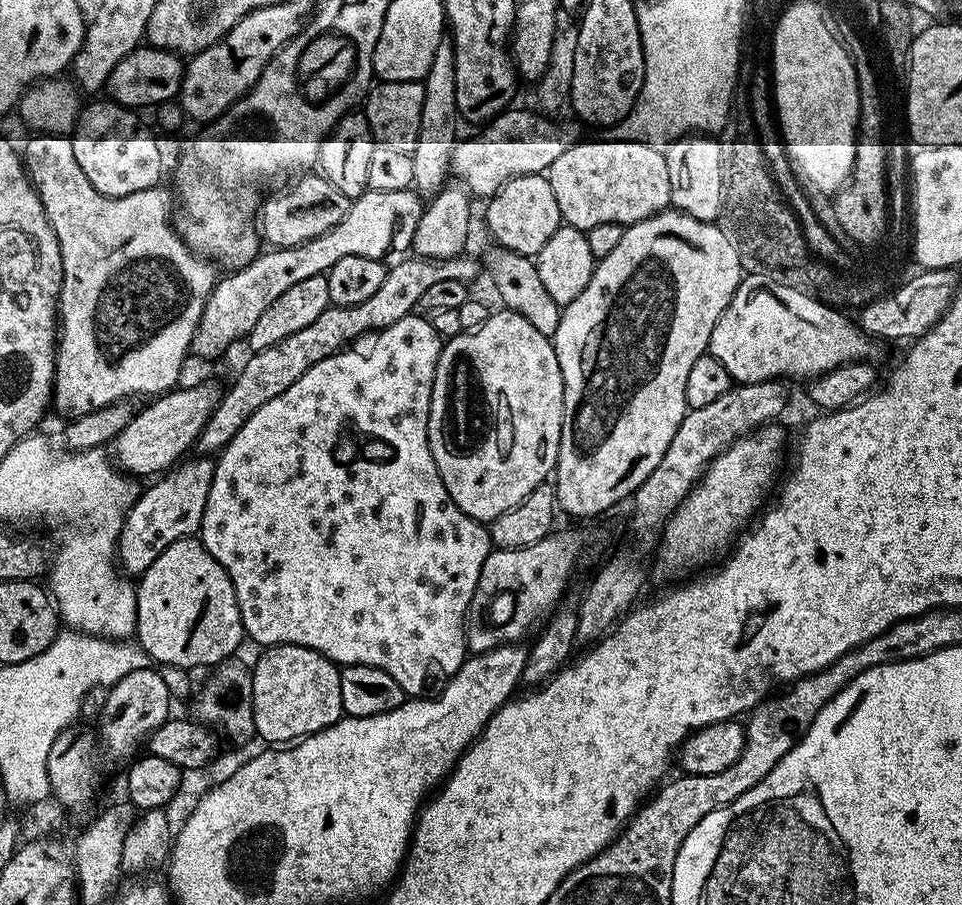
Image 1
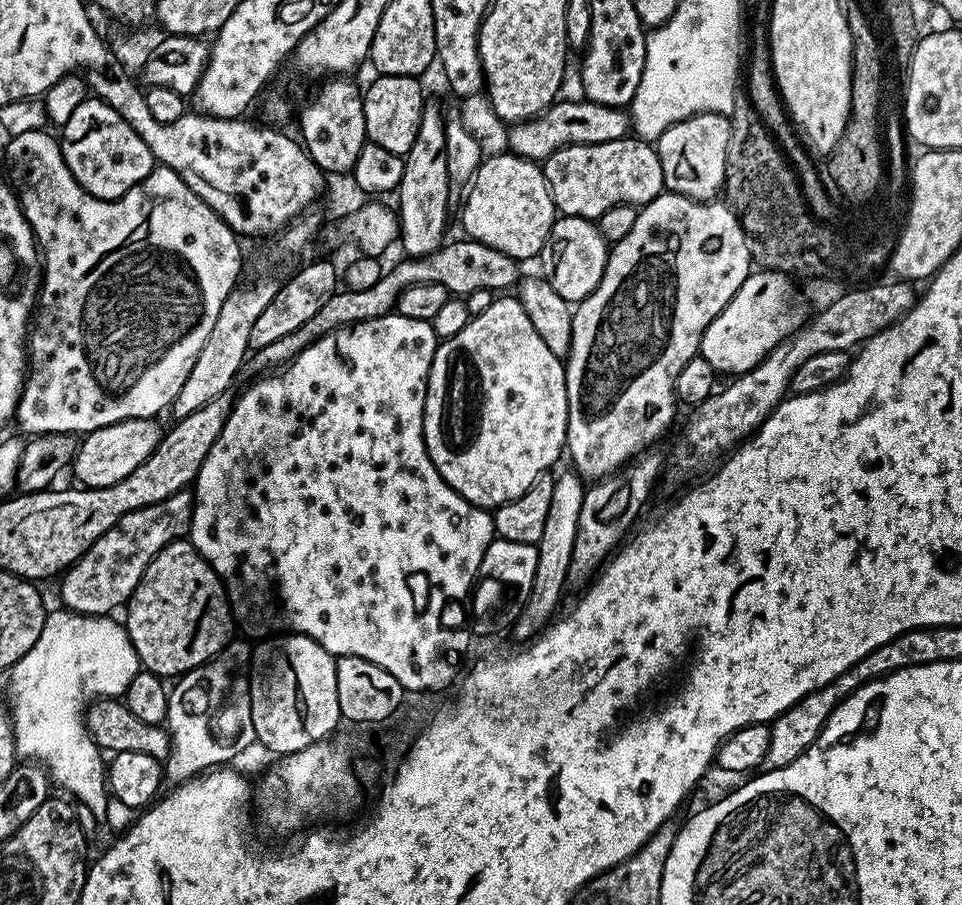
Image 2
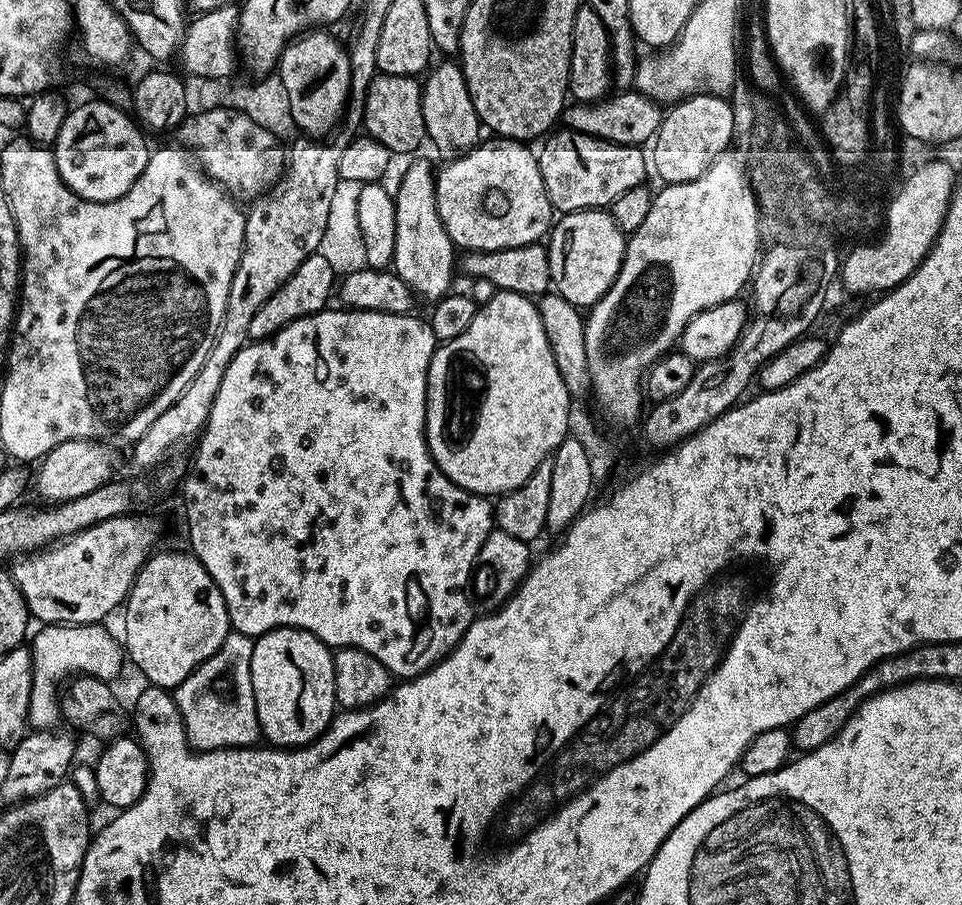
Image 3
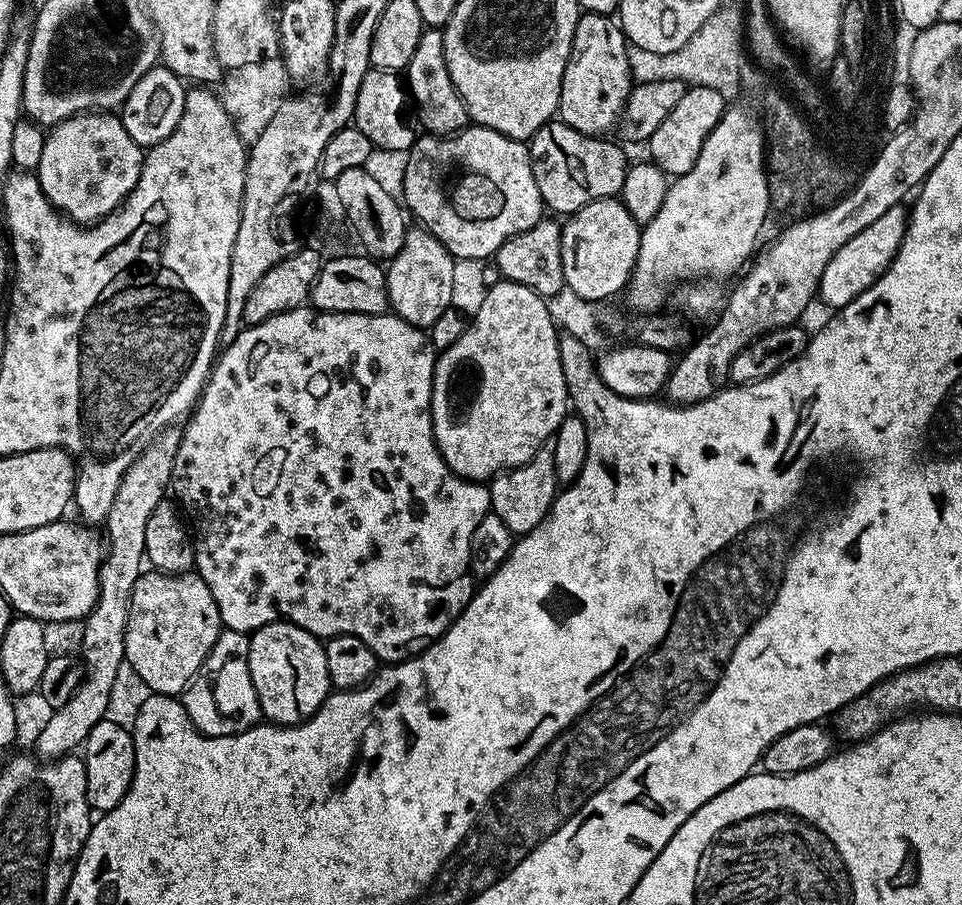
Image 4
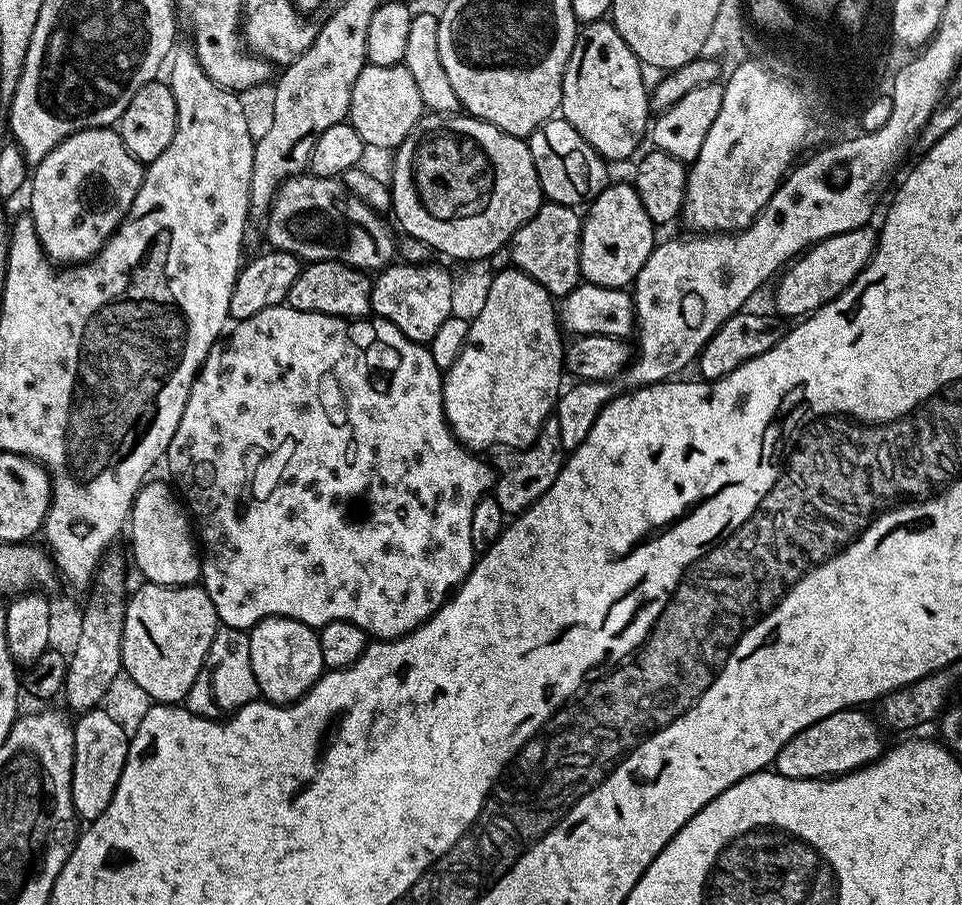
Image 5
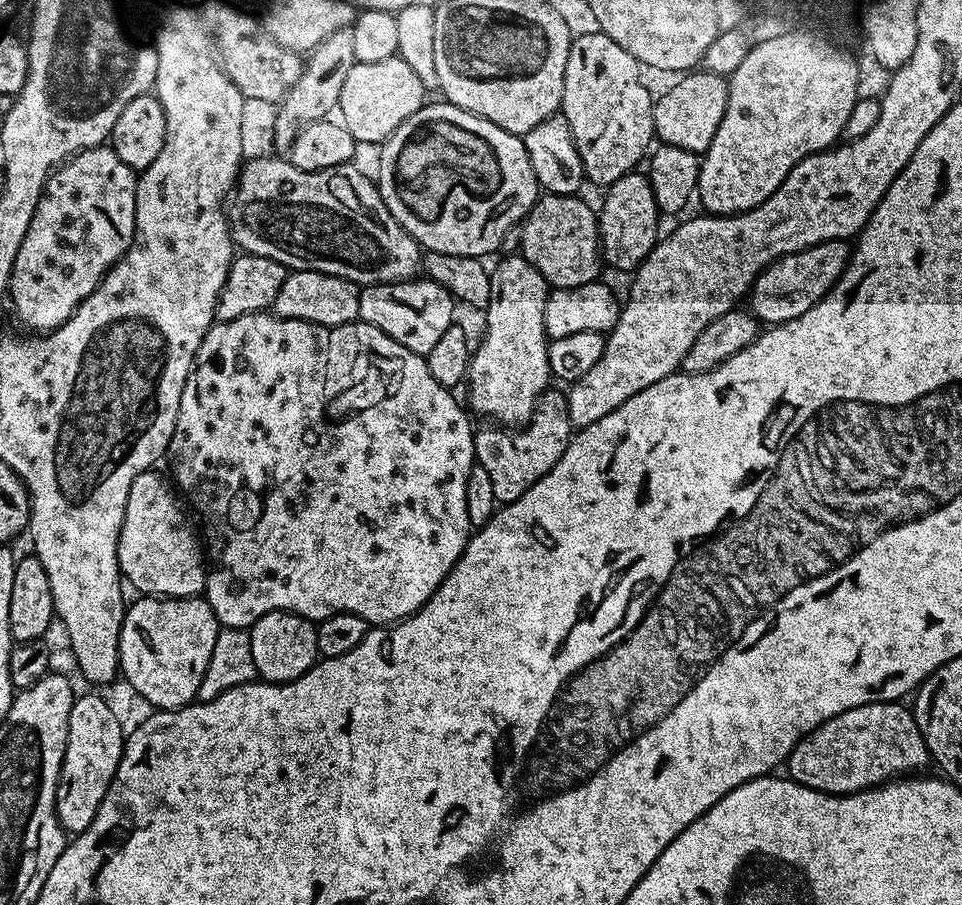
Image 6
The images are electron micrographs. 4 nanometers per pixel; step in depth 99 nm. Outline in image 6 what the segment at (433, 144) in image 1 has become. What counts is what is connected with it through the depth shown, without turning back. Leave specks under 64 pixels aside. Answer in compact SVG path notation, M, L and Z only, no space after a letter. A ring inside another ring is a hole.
M429 278L398 280L395 284L369 284L360 288L359 319L370 326L378 326L394 342L402 342L406 350L427 357L434 350L438 338L446 334L452 323L454 297L438 281Z

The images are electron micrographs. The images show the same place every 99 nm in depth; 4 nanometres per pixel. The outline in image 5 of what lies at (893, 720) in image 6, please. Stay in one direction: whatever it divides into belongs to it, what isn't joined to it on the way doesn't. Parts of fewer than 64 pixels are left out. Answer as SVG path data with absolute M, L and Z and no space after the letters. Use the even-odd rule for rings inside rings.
M847 708L830 714L814 726L806 726L782 750L778 750L774 761L774 771L785 780L822 780L833 776L844 776L859 768L873 764L885 751L886 743L880 737L882 728L875 719L867 716L867 711Z

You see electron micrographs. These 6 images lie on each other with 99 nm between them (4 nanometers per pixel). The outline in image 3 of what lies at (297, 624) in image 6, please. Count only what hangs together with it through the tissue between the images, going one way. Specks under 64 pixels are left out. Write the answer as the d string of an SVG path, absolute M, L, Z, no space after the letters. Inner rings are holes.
M272 628L255 637L250 678L260 730L269 745L299 748L317 740L332 723L338 708L333 655L333 649L301 628Z

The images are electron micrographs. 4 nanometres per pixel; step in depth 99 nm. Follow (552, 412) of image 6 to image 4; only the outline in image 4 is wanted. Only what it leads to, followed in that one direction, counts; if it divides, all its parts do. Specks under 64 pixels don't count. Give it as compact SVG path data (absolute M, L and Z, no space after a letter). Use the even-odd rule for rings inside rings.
M550 446L538 449L534 458L517 468L510 468L492 477L488 493L492 499L491 515L502 518L514 534L534 530L538 522L546 518L550 506L556 500L558 481L554 470L554 450Z

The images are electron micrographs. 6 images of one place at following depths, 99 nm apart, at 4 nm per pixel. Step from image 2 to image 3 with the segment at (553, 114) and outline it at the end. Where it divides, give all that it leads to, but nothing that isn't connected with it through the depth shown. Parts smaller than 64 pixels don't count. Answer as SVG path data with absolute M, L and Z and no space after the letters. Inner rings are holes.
M622 90L615 96L595 102L574 102L565 107L562 120L571 131L586 133L590 137L610 144L642 146L656 135L663 120L661 105L639 90ZM645 142L645 144L643 144Z

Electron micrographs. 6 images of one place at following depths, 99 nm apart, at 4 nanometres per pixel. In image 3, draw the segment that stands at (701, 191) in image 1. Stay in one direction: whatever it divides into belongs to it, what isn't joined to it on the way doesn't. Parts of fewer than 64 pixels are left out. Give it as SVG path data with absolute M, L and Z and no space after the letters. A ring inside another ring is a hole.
M710 92L685 96L669 108L651 141L650 164L664 184L681 184L706 174L716 157L729 151L734 140L734 110L723 95Z

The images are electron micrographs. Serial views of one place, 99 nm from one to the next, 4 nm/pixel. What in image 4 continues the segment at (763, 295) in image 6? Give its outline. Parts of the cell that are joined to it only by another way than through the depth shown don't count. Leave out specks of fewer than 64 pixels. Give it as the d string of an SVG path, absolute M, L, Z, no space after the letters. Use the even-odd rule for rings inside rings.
M903 207L891 208L878 218L878 222L870 222L866 230L854 234L838 254L826 262L826 270L822 270L822 278L818 289L819 299L825 300L832 310L845 308L858 294L862 294L875 282L890 266L890 262L898 254L900 243L904 237L906 227L906 212Z

